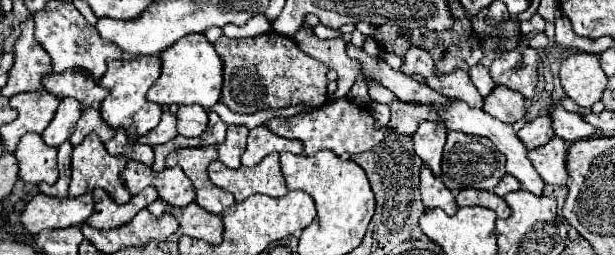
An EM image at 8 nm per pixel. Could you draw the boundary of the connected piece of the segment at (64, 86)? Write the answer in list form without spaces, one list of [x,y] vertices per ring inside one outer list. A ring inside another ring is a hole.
[[[65,70],[61,74],[51,72],[51,74],[43,76],[43,86],[59,98],[65,98],[65,96],[77,98],[83,108],[91,106],[93,102],[103,102],[105,96],[109,94],[107,88],[99,86],[83,70]]]

